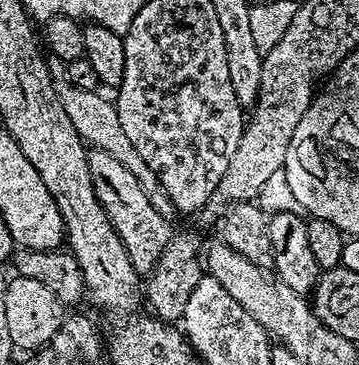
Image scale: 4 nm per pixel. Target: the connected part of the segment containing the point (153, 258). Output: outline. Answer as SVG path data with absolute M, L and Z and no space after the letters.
M88 150L88 167L92 177L92 187L96 193L96 199L102 204L114 232L118 234L126 252L130 256L130 264L134 264L136 273L147 276L156 267L156 261L162 256L172 239L174 230L170 228L169 219L163 218L150 204L150 196L142 192L142 184L128 171L119 160L114 160L107 152L101 150Z

